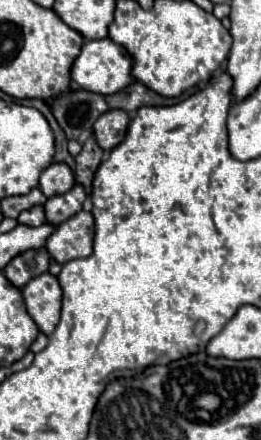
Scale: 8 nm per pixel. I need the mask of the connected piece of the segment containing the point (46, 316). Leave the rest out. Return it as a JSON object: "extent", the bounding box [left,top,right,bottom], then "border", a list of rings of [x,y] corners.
{"extent":[23,272,61,334],"border":[[[45,272],[25,284],[23,300],[29,316],[35,320],[43,334],[51,334],[61,316],[61,286],[59,280]]]}

